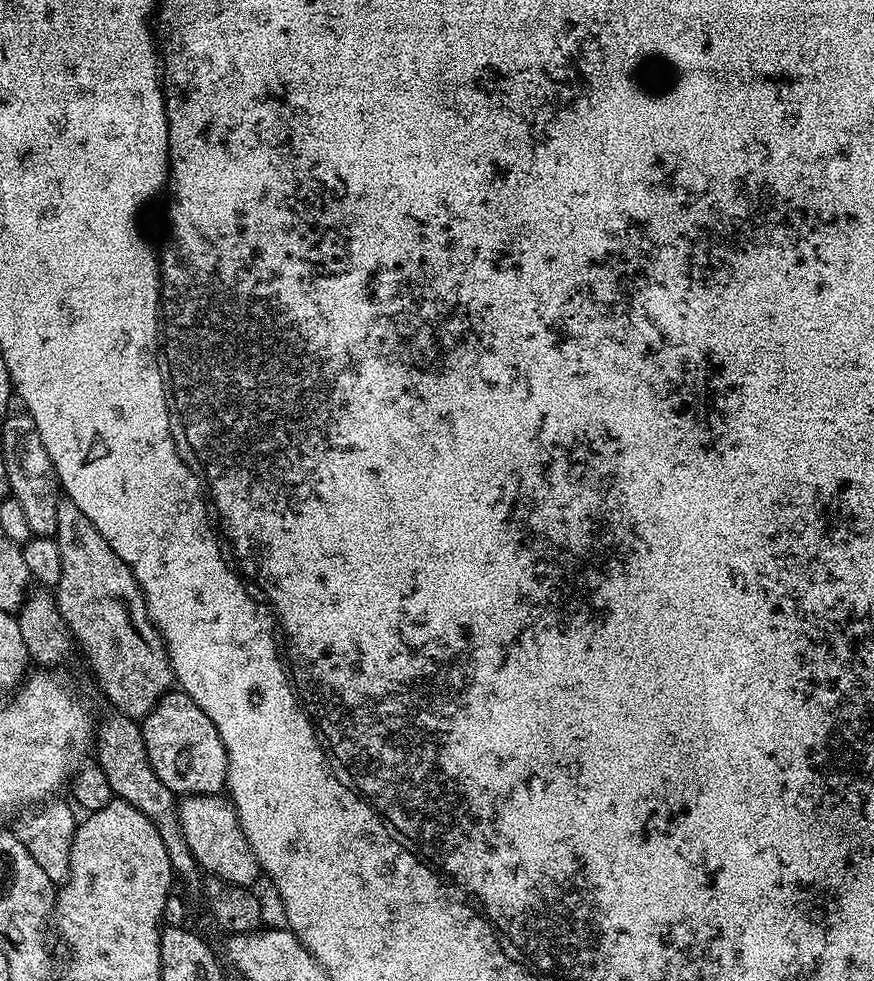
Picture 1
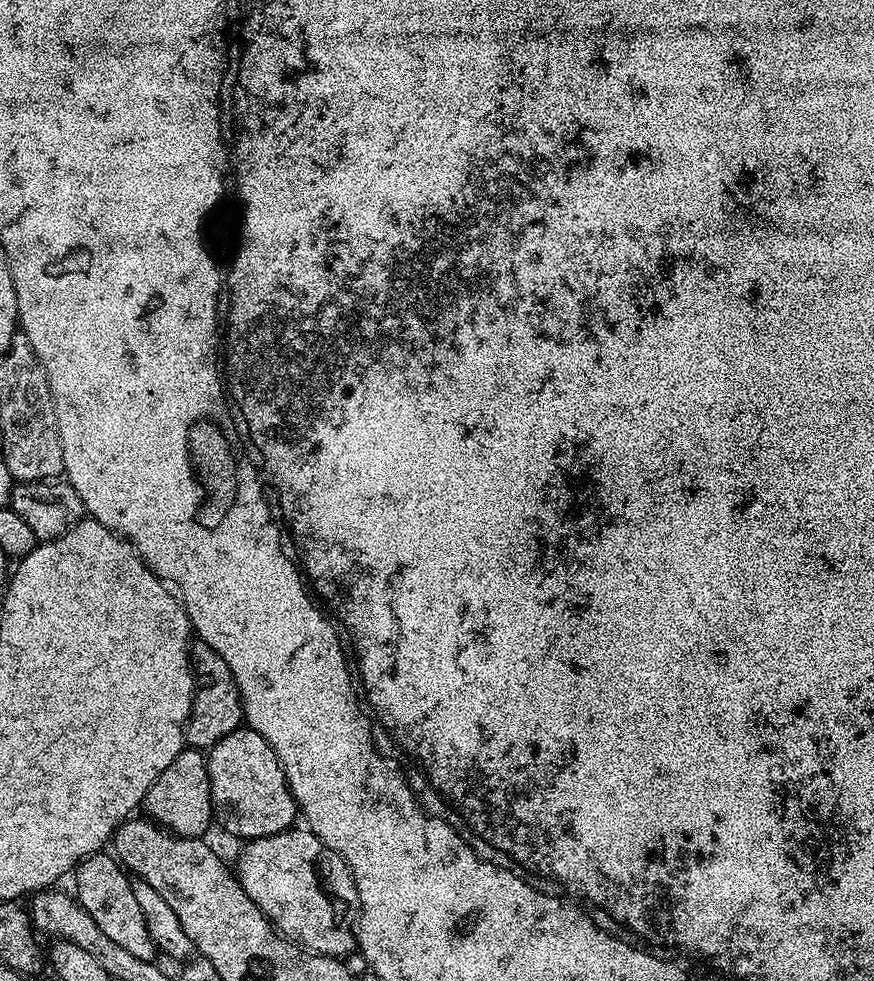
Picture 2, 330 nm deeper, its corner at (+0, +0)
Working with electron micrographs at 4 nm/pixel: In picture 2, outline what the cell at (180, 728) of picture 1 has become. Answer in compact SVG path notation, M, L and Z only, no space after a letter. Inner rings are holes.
M241 726L233 730L230 734L226 734L226 738L222 738L213 748L207 749L208 773L210 774L210 794L212 795L212 815L217 825L221 824L226 831L232 836L241 836L241 841L257 840L258 838L266 838L273 836L279 832L285 832L286 829L293 827L298 820L298 809L296 807L296 799L292 797L292 791L288 785L286 774L282 770L282 766L278 762L278 758L274 754L274 750L270 746L270 742L266 742L266 738L262 738L262 734L255 732L253 728Z

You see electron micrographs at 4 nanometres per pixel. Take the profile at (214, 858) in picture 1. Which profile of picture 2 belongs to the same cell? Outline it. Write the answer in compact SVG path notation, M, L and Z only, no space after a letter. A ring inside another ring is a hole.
M293 826L273 836L249 840L243 847L240 872L238 868L240 888L260 907L275 931L285 940L319 956L344 958L347 952L357 951L356 922L360 919L360 899L352 871L348 869L344 857L325 848L324 843L307 826Z

